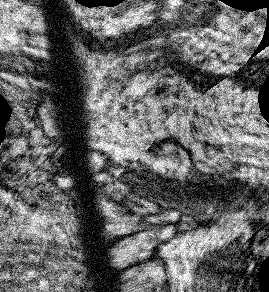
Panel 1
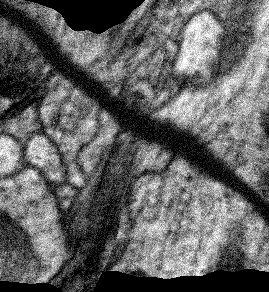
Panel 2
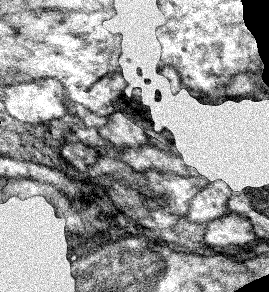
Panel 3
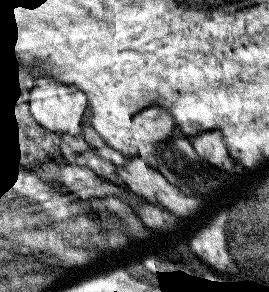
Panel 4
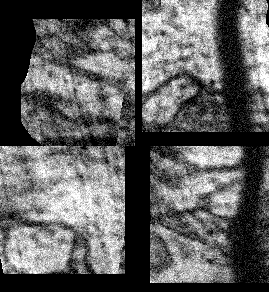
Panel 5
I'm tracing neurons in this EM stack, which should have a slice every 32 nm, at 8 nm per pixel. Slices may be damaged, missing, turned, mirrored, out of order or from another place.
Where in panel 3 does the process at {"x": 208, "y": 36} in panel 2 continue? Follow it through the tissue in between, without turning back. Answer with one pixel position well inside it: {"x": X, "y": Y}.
{"x": 39, "y": 103}

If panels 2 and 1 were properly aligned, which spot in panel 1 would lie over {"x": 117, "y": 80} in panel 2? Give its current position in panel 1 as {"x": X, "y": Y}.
{"x": 40, "y": 179}

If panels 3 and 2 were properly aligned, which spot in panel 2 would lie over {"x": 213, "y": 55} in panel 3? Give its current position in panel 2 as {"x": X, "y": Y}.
{"x": 159, "y": 211}

